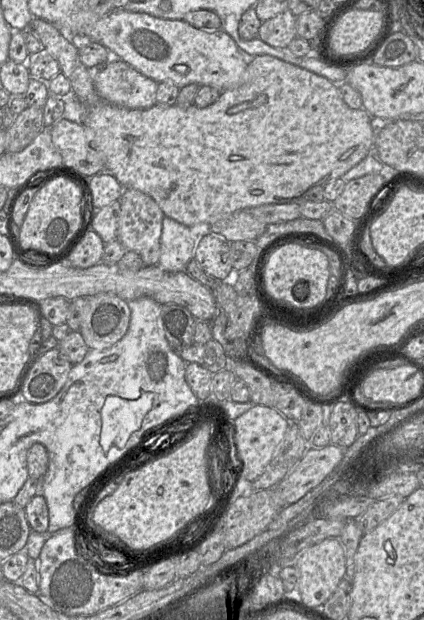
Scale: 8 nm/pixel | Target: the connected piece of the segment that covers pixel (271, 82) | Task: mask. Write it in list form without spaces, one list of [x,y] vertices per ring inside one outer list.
[[[33,17],[25,30],[29,30],[38,38],[42,46],[57,60],[60,72],[69,80],[72,95],[85,109],[85,118],[82,125],[88,144],[103,156],[105,170],[115,177],[123,189],[134,189],[149,195],[156,201],[165,216],[187,227],[192,227],[196,224],[213,224],[230,216],[234,212],[249,210],[250,208],[261,205],[304,201],[306,200],[307,193],[312,188],[324,187],[329,182],[342,177],[371,153],[374,147],[377,125],[380,123],[363,107],[359,109],[350,108],[344,102],[337,83],[333,83],[323,76],[282,61],[274,56],[255,56],[252,62],[247,65],[245,81],[236,88],[221,90],[222,92],[219,98],[208,107],[198,108],[194,105],[189,107],[155,105],[149,109],[128,109],[112,105],[98,95],[88,68],[80,61],[79,49],[69,42],[55,25],[44,19]]]

